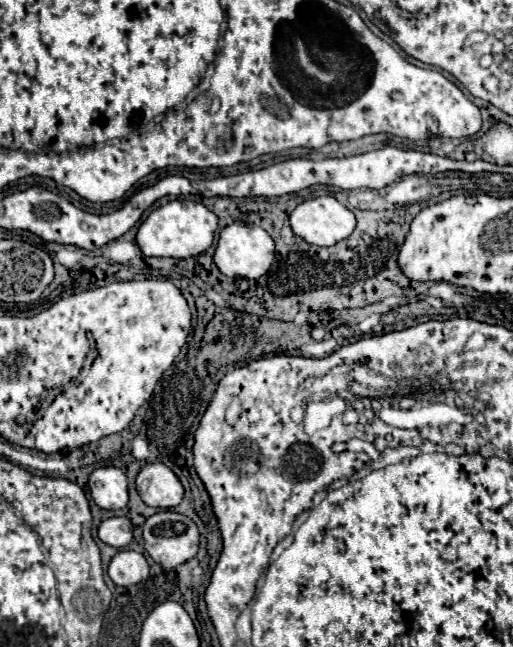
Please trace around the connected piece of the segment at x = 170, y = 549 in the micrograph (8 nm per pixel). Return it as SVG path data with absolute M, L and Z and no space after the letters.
M172 509L158 511L144 523L144 547L162 569L174 569L196 557L200 531L186 515Z

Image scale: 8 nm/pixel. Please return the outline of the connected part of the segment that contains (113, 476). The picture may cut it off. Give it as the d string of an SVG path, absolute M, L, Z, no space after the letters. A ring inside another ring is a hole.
M100 467L92 471L88 487L94 503L102 509L120 511L128 505L128 479L116 467Z

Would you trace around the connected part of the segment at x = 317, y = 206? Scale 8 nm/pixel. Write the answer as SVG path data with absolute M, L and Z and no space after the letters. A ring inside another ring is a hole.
M324 195L300 203L290 215L290 227L304 241L330 247L352 235L356 217L340 201Z

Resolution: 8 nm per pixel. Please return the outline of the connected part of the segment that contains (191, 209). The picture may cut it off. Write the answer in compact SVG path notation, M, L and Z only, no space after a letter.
M174 199L162 207L154 209L146 217L146 221L138 227L136 243L140 245L140 249L146 257L186 259L186 257L204 253L212 245L216 229L218 229L218 217L208 207L204 207L202 203L196 203L196 201L190 201L190 199Z

